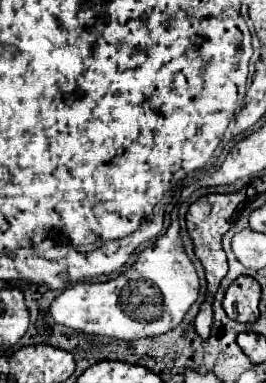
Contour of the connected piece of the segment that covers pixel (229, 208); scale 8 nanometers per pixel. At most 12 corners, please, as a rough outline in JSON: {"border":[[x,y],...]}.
{"border":[[239,193],[205,195],[187,211],[187,231],[207,277],[195,319],[205,341],[213,295],[227,275],[221,237],[239,211]]}

